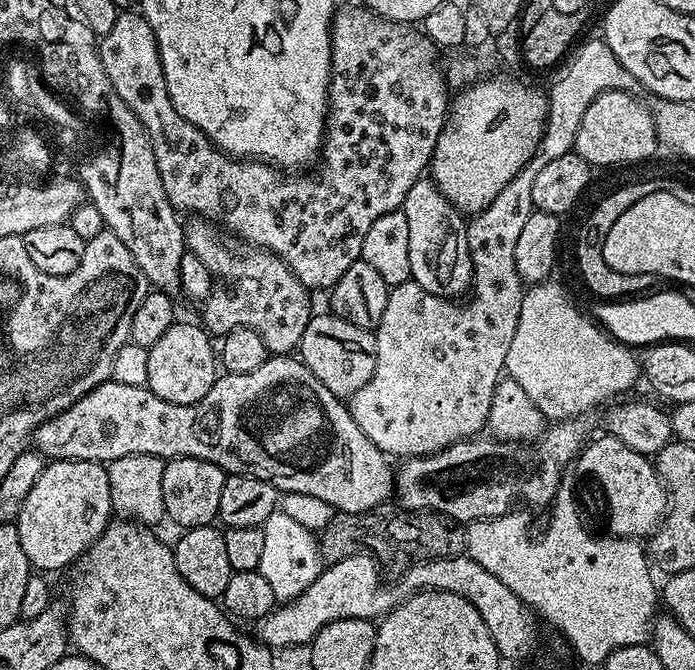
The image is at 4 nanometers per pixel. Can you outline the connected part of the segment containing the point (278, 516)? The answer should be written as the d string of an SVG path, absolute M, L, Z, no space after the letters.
M284 510L270 514L270 518L266 518L262 527L264 544L258 571L262 574L262 578L266 578L266 582L270 582L270 590L274 590L277 601L296 600L304 593L306 586L310 586L310 582L318 578L322 570L317 533L311 532L302 521Z

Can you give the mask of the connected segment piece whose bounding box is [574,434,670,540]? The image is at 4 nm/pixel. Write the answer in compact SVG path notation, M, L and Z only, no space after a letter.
M601 434L597 440L583 445L580 455L574 461L584 476L593 476L604 491L604 500L608 503L607 531L614 536L624 536L627 540L651 537L660 527L669 507L670 497L660 475L656 472L655 463L649 457L638 454L618 442L616 436Z

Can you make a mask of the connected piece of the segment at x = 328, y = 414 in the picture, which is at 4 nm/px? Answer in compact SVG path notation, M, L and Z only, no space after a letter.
M292 354L269 355L268 360L262 362L262 366L258 366L258 370L250 370L246 374L229 372L217 375L214 386L210 386L210 391L206 393L206 398L193 404L166 402L158 398L158 394L154 394L147 386L126 386L117 380L108 380L94 390L90 390L82 398L78 398L74 406L62 410L57 416L38 426L34 433L34 448L41 456L52 460L89 460L95 464L111 462L127 456L158 456L165 462L177 456L193 456L218 466L226 474L262 478L262 482L270 482L270 486L274 486L281 494L293 492L296 496L309 496L312 500L321 500L336 512L370 512L379 509L387 501L384 499L387 496L391 497L394 492L394 468L393 465L388 465L389 457L381 448L374 446L374 442L370 442L366 434L362 434L358 422L354 422L349 405L341 397L330 394L330 390L326 390L326 386L322 386L322 382L314 378L314 374L304 365L304 361Z

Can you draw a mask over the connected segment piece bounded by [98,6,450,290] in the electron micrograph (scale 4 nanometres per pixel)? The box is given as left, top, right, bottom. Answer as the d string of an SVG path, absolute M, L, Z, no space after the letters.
M363 6L342 8L332 18L332 73L328 87L328 119L324 126L324 143L318 157L318 167L315 169L317 172L313 176L289 174L287 171L277 168L276 165L263 160L230 156L216 147L209 136L202 134L202 130L198 130L198 126L186 122L186 118L182 118L182 114L178 114L178 110L174 110L174 106L170 102L154 30L150 26L150 22L146 22L146 18L139 11L121 11L114 22L114 30L110 30L110 34L103 36L98 44L102 66L106 66L106 74L114 86L114 90L118 90L118 98L122 98L122 102L126 102L126 106L130 106L130 110L134 110L134 114L138 114L138 122L142 122L144 133L150 138L150 146L154 150L154 162L158 162L158 174L162 174L162 186L166 190L166 198L176 207L177 213L192 212L188 214L195 214L197 217L219 226L225 233L231 234L233 237L245 240L248 244L257 244L259 248L265 248L267 252L272 252L278 258L282 258L282 262L295 274L298 282L302 282L310 290L316 290L316 288L330 290L338 282L338 278L342 278L342 274L346 274L346 270L350 270L350 266L354 266L354 262L361 259L362 242L366 238L370 226L374 226L374 222L378 222L378 218L382 218L382 214L399 212L403 209L404 199L410 186L414 186L414 182L421 179L431 165L434 146L442 134L450 113L450 96L448 98L450 85L446 79L445 69L443 67L440 69L440 64L436 61L438 49L419 27L410 24L395 24L392 20L377 16L376 13Z

